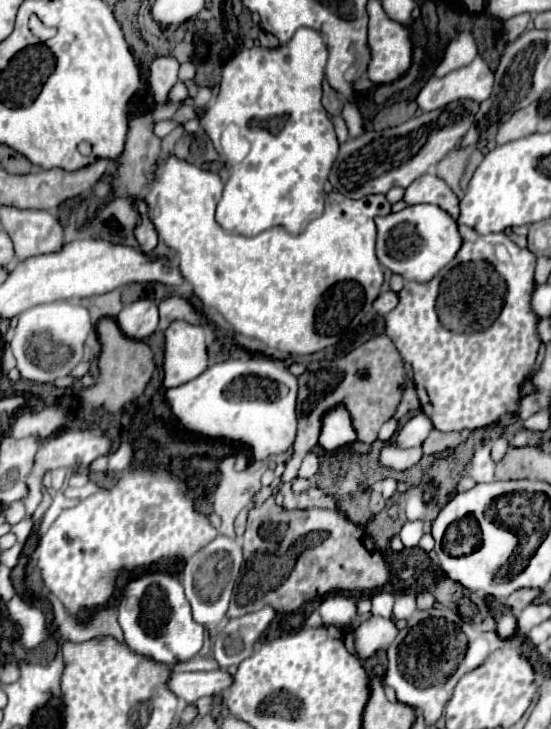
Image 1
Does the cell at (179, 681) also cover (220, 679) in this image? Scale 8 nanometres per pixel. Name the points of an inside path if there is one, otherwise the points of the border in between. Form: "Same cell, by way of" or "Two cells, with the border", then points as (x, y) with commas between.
Same cell, by way of (200, 677)

